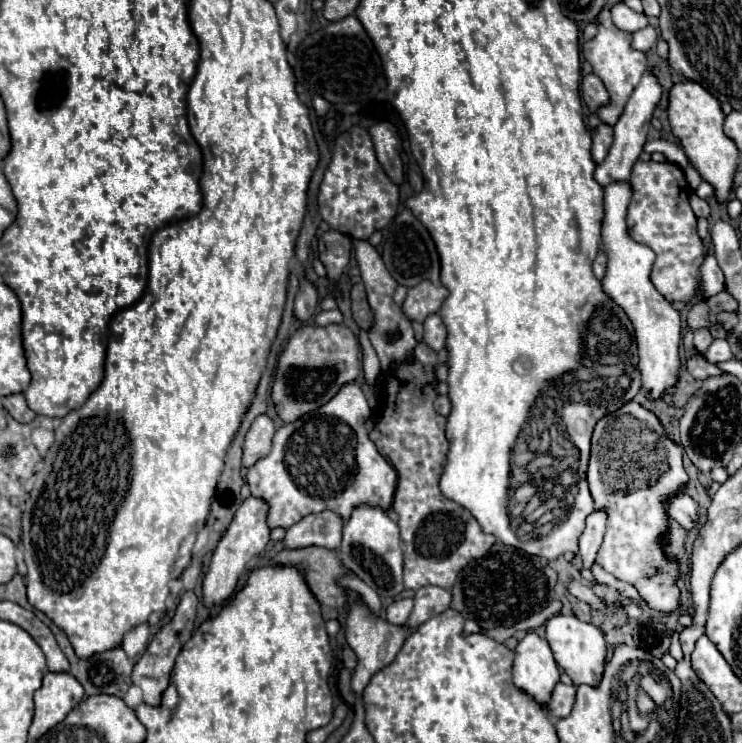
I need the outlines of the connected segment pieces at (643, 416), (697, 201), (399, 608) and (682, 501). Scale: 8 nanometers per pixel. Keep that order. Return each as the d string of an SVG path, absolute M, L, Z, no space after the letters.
M635 400L623 404L619 410L603 416L593 430L591 438L591 458L587 468L587 482L591 496L595 500L595 506L601 506L601 510L607 512L607 530L603 536L603 544L597 552L597 562L611 572L617 580L629 582L637 588L641 598L659 612L675 612L679 608L677 596L679 588L675 586L677 580L677 566L669 562L657 544L657 536L667 532L665 522L665 510L661 510L661 494L665 490L679 490L687 482L687 472L683 468L683 450L681 446L673 444L659 424L657 416L649 410L645 410Z
M693 194L691 196L691 208L693 208L697 218L709 218L709 204L707 204L707 200L701 200L699 196Z
M403 598L403 600L397 600L393 602L389 608L387 608L387 620L391 624L405 624L409 614L413 610L413 598Z
M679 490L675 496L669 496L665 500L665 510L667 516L677 520L685 530L691 530L697 524L697 504L685 490Z

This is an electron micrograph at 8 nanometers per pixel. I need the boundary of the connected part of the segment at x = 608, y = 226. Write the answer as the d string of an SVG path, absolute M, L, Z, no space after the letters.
M615 182L605 186L605 218L603 218L603 244L607 250L607 274L603 278L605 294L625 310L633 328L639 348L639 372L643 382L643 392L651 402L657 402L665 396L669 388L675 388L683 374L683 362L679 356L681 344L681 318L679 312L655 290L649 280L649 272L655 260L653 250L639 242L633 242L627 234L625 214L631 198L629 182Z

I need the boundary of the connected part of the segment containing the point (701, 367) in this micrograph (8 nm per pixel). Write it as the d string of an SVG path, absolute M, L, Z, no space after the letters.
M693 354L691 358L687 358L687 370L691 376L695 378L707 378L707 376L715 376L715 374L723 374L717 366L707 364L703 358L699 358L699 354Z

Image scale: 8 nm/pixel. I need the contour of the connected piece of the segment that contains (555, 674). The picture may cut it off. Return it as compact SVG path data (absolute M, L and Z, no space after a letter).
M529 630L515 648L513 682L541 704L549 700L553 686L559 682L559 666L553 650L535 630Z

